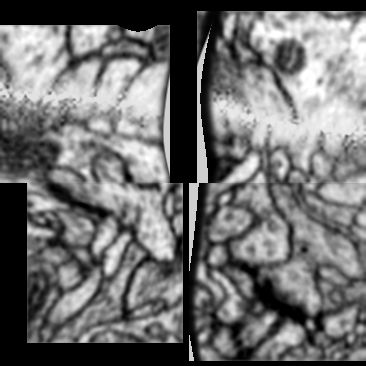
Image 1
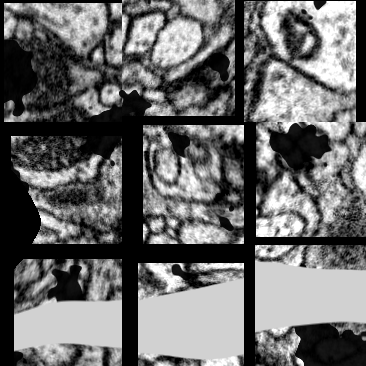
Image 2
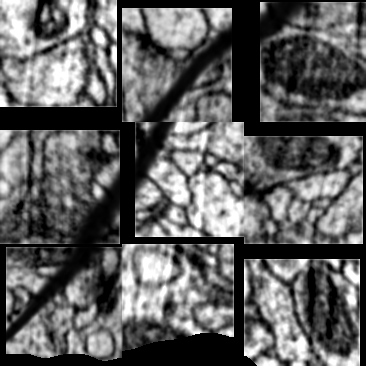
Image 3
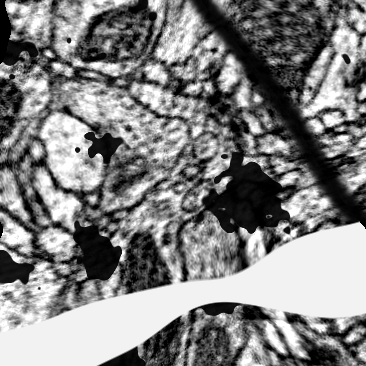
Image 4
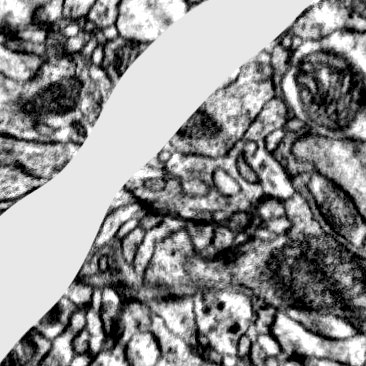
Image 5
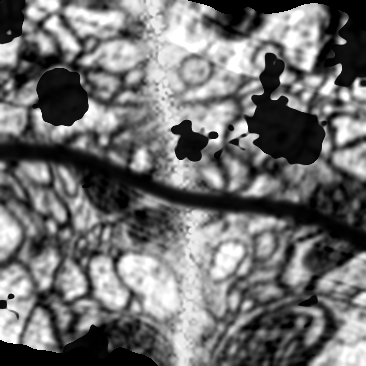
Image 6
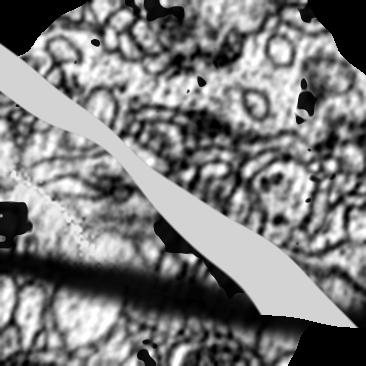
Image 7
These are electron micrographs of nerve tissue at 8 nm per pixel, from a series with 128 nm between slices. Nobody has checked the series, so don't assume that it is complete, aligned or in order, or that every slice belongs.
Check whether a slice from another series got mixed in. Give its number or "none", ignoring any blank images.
none

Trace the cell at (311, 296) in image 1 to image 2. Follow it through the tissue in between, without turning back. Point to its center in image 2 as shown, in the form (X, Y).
(349, 232)

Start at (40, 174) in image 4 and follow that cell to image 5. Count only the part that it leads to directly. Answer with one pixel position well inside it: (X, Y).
(105, 12)

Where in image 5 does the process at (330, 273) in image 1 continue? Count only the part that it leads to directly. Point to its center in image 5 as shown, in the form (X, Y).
(318, 322)

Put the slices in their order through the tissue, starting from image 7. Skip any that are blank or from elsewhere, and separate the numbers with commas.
7, 6, 5, 4, 3, 2, 1

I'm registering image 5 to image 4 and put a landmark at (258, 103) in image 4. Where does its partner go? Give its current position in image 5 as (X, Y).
(245, 236)

